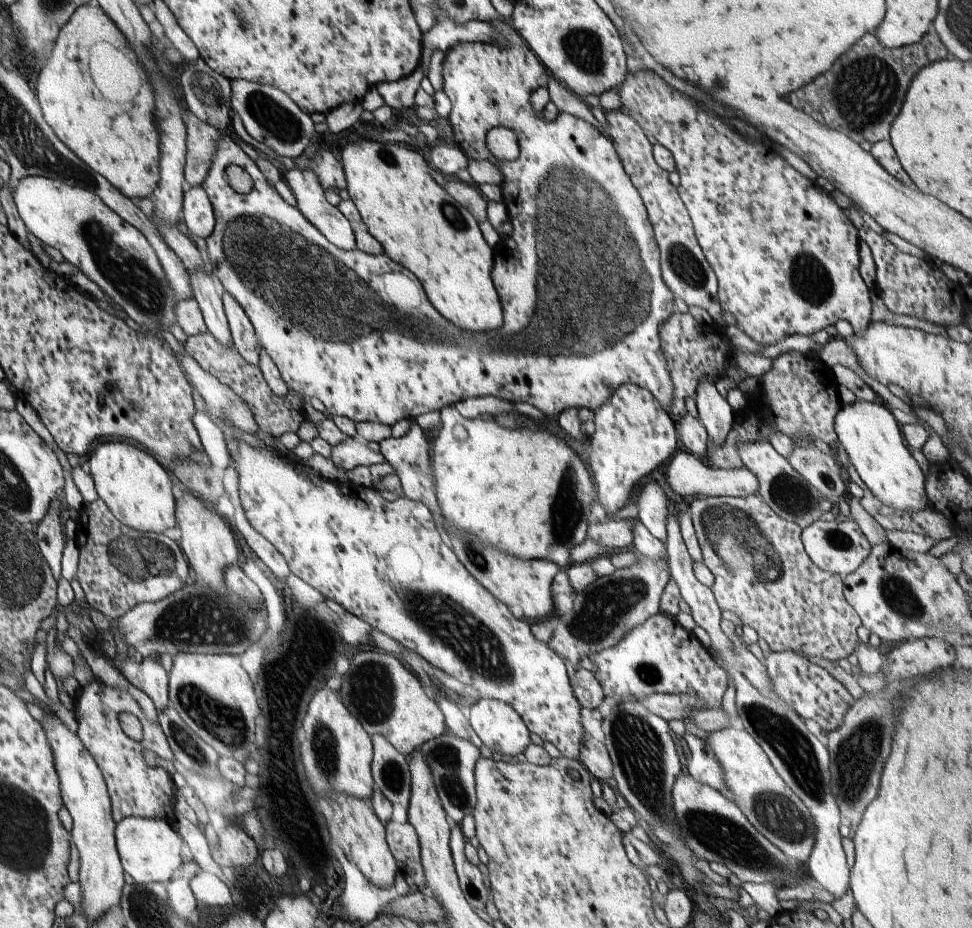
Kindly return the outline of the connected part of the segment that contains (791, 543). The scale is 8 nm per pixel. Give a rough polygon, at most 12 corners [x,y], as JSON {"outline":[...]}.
{"outline":[[763,500],[689,506],[712,594],[771,651],[859,643],[842,576]]}

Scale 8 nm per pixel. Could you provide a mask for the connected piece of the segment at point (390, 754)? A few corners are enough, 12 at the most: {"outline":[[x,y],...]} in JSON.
{"outline":[[381,734],[371,736],[373,781],[392,804],[409,807],[411,772]]}

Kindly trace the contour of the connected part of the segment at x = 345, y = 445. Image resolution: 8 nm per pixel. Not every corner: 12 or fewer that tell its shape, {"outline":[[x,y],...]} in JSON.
{"outline":[[359,437],[333,446],[331,461],[344,472],[385,462]]}

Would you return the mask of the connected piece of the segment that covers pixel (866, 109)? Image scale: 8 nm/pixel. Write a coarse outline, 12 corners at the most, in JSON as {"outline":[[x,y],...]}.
{"outline":[[934,30],[865,34],[790,102],[858,144],[890,141],[914,74],[948,58]]}

